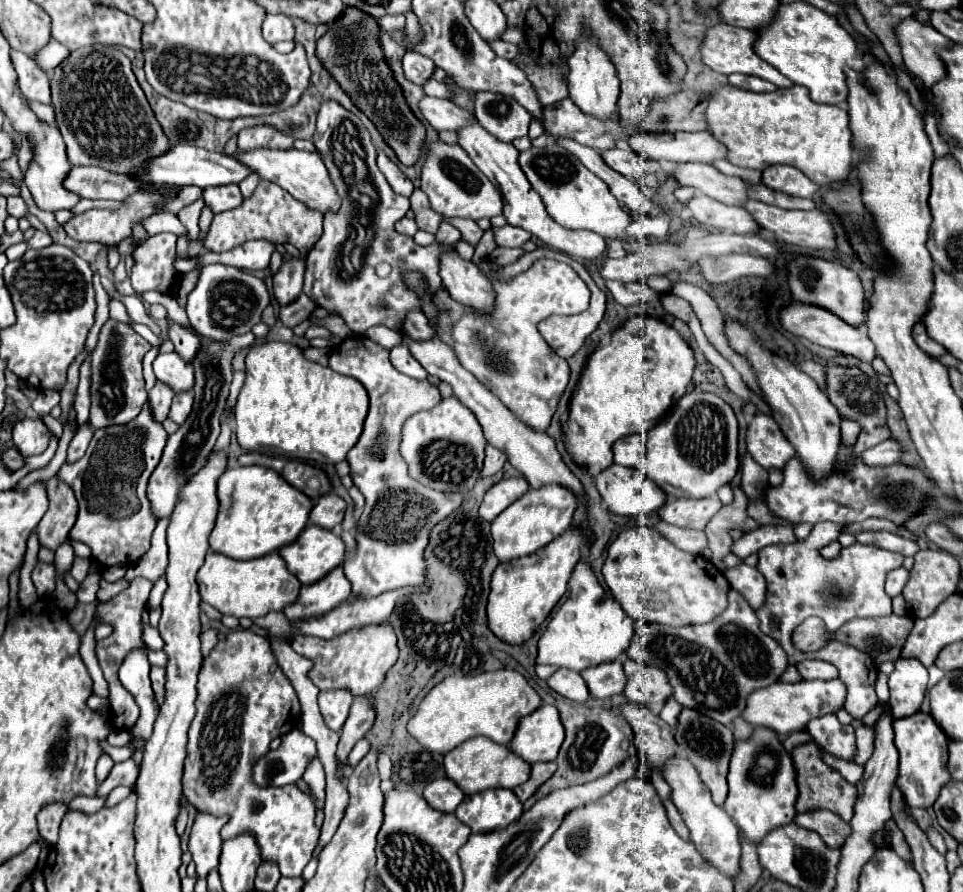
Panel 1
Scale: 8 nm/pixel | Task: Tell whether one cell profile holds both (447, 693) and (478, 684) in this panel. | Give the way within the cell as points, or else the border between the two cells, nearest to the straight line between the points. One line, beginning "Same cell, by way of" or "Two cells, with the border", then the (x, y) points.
Same cell, by way of (462, 686)

